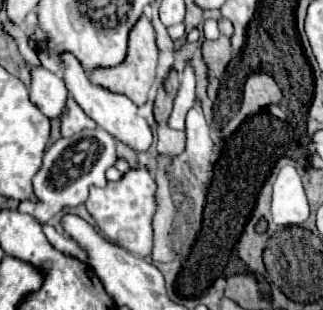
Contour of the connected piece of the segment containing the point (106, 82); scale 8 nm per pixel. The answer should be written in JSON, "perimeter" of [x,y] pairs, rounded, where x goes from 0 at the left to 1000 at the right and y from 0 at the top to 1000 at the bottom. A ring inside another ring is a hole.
{"perimeter":[[[437,52],[430,71],[418,77],[418,90],[399,110],[399,168],[393,187],[381,194],[381,206],[356,213],[356,219],[307,219],[282,232],[282,265],[307,271],[313,284],[331,284],[337,297],[356,303],[381,303],[393,316],[406,316],[424,342],[443,342],[461,316],[461,297],[474,284],[480,265],[480,232],[486,232],[486,148],[480,148],[480,103],[467,71]]]}

